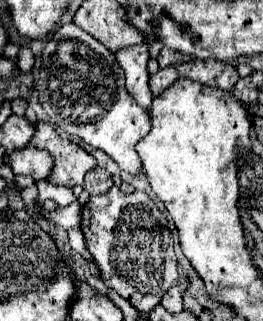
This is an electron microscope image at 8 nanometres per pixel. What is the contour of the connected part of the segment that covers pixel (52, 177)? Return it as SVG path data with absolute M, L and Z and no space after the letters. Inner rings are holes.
M35 122L35 134L29 144L47 150L53 156L53 172L49 172L47 182L55 186L83 186L85 174L97 166L91 154L73 140L61 138L57 130L45 122Z

